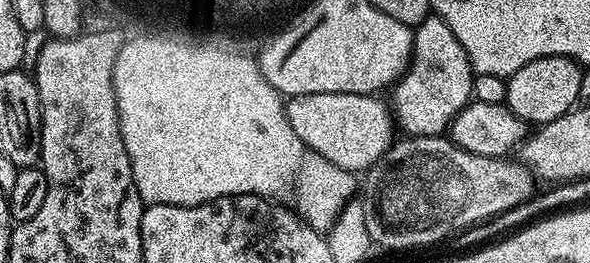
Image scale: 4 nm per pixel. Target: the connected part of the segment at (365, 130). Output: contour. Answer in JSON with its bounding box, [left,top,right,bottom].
[285,93,395,173]

